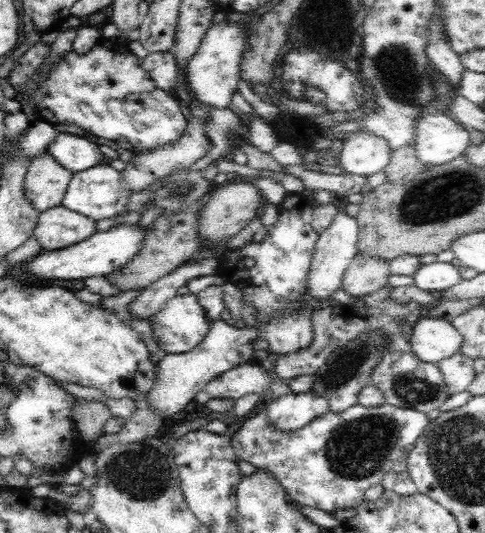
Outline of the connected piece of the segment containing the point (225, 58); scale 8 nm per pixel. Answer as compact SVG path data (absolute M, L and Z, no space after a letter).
M250 17L244 21L238 23L226 24L224 22L211 25L204 36L200 40L199 46L196 48L196 53L188 59L186 67L184 68L185 80L187 84L187 90L192 92L193 98L204 105L217 109L231 108L230 98L232 94L236 92L236 86L238 84L238 78L240 78L240 59L242 59L243 51L247 48L246 44L246 31L244 31L244 24L246 22L252 22L254 17Z

